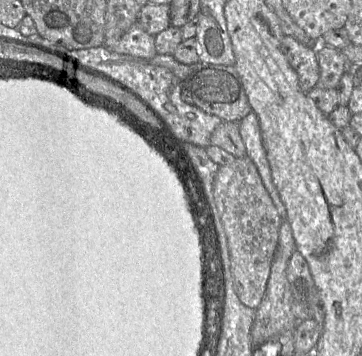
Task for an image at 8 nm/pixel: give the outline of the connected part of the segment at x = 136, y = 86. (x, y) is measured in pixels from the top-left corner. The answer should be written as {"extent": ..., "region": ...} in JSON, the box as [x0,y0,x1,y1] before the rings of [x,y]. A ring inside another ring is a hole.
{"extent":[55,45,223,148],"region":[[[103,45],[77,50],[67,50],[64,47],[56,48],[64,52],[55,52],[56,55],[69,55],[82,66],[100,73],[132,91],[161,117],[166,127],[179,140],[204,148],[211,145],[212,132],[223,120],[186,103],[181,98],[182,81],[191,73],[190,65],[178,62],[174,55],[157,54],[151,59],[142,59],[114,52]]]}

